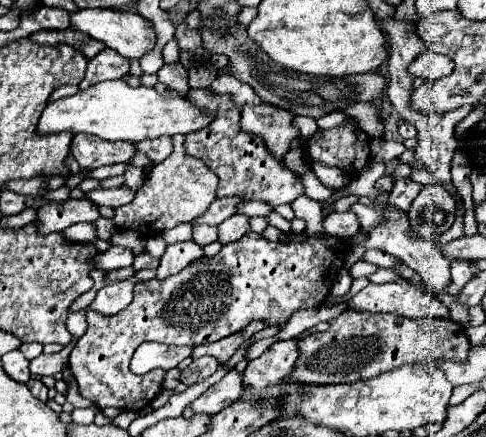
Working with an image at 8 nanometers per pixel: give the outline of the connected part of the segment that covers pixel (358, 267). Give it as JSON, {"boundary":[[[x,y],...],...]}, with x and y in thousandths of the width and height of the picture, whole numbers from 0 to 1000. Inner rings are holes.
{"boundary":[[[735,597],[722,616],[718,616],[718,625],[726,629],[726,638],[739,638],[739,634],[759,634],[763,625],[772,625],[776,620],[776,611],[772,606],[759,606],[755,597]]]}

